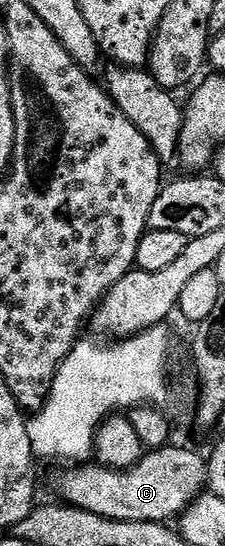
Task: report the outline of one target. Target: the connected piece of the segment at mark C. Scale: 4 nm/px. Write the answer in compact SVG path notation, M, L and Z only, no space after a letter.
M171 444L160 450L143 453L142 458L130 470L109 470L107 466L97 464L78 464L66 468L58 482L62 493L61 501L80 510L87 510L101 518L120 520L121 522L160 522L169 523L169 518L177 519L203 493L206 481L207 459L186 446Z

